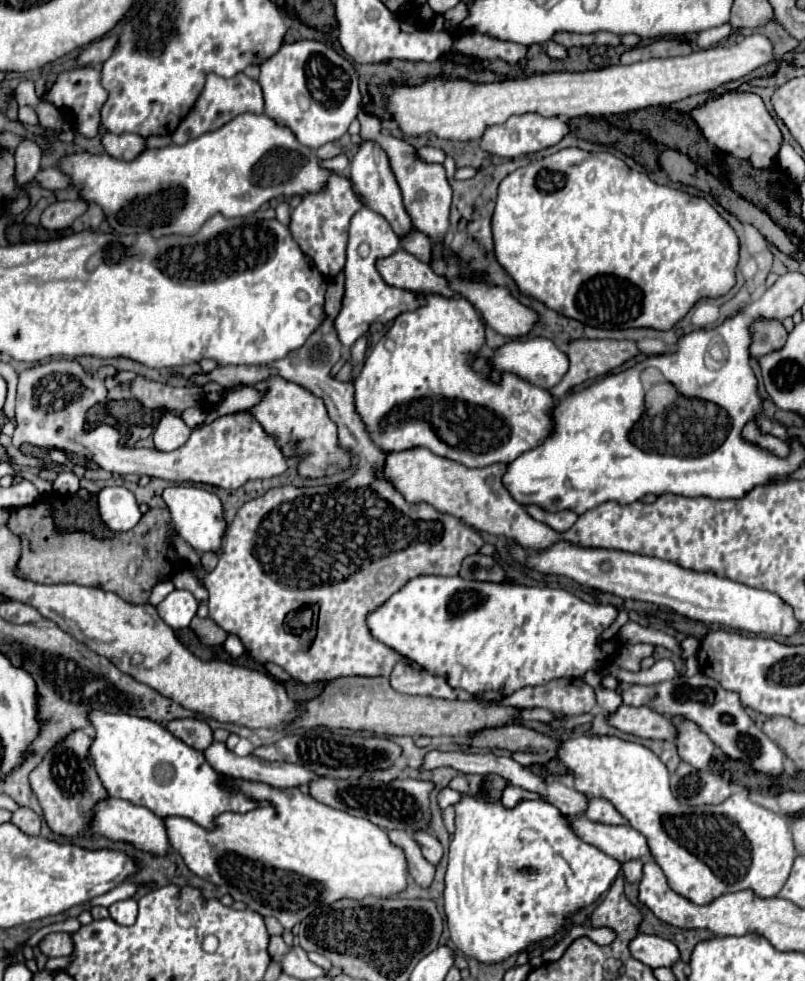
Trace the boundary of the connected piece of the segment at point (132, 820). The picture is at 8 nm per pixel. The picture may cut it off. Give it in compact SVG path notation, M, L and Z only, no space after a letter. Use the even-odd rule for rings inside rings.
M106 797L106 799L98 801L98 805L94 805L94 809L92 809L92 817L90 817L88 825L98 835L104 835L112 841L134 843L138 849L148 851L148 853L166 855L170 851L164 821L160 817L156 817L154 813L150 813L150 809L134 805L130 801L122 801L122 799L116 799L116 797Z

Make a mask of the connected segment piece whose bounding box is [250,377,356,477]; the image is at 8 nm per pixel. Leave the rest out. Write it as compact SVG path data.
M270 377L268 381L256 385L256 389L262 391L266 391L268 387L272 387L272 391L266 393L262 403L250 409L250 413L262 423L266 433L278 439L282 453L286 455L290 465L298 467L298 473L302 477L324 477L342 471L350 465L356 465L352 455L338 445L336 425L330 421L320 397L308 393L304 387L296 383L284 381L282 377Z

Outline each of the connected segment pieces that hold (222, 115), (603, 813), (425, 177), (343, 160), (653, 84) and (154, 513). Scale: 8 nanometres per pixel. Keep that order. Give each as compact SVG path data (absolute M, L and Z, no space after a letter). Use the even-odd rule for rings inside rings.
M210 73L206 77L206 87L202 95L198 97L194 109L188 113L188 117L178 125L178 129L172 135L172 141L176 145L184 145L186 141L192 141L194 137L200 137L202 133L208 133L210 129L220 129L226 125L226 121L232 121L236 115L242 113L264 113L264 97L258 81L248 79L244 73L238 73L232 79L224 79L220 75Z
M588 797L588 807L586 807L584 815L592 821L606 823L606 825L624 825L626 823L626 819L604 797Z
M360 113L358 115L358 121L362 125L362 131L360 131L360 137L364 139L370 139L370 141L376 141L390 157L390 165L392 165L392 171L396 175L396 181L402 189L402 197L404 197L404 207L412 219L412 225L426 233L426 237L430 237L432 245L434 245L434 253L432 253L432 261L430 261L430 267L434 269L434 273L442 275L442 277L448 277L448 265L446 265L446 259L444 259L444 237L448 233L448 227L450 227L450 201L452 201L452 189L446 181L446 173L444 173L444 167L442 165L428 165L424 161L420 161L416 157L416 151L414 147L410 147L408 143L404 143L402 139L396 139L392 135L384 135L382 133L382 127L380 127L380 119L376 115L370 115L370 113Z
M340 153L338 157L328 159L328 161L324 161L324 163L322 163L322 167L326 167L326 169L328 169L328 171L332 171L332 173L346 173L348 165L350 165L350 161L348 161L348 157L346 157L344 153Z
M754 33L736 45L698 49L686 57L648 59L632 65L610 65L582 73L544 73L532 75L528 79L486 85L468 83L462 79L448 81L442 77L416 87L388 85L388 111L404 135L414 137L434 133L440 139L472 141L480 139L486 127L504 123L512 115L540 113L544 117L556 115L560 119L574 119L582 115L616 115L646 107L670 105L690 95L712 91L728 81L742 79L772 59L774 47L770 39L766 35Z
M44 501L44 503L16 509L16 511L12 511L12 517L10 517L10 527L14 527L14 533L18 533L22 539L22 557L18 561L18 569L24 577L30 577L32 581L38 581L38 583L78 583L78 585L98 587L104 591L118 593L126 603L144 605L144 603L148 603L148 597L150 597L156 583L168 581L176 573L188 569L188 561L182 559L174 547L172 519L168 517L168 509L148 509L134 529L130 529L126 533L118 533L110 541L108 539L98 541L88 533L58 533L50 513L52 513L52 507ZM134 559L140 559L142 563L140 563L136 575L130 577L128 565Z

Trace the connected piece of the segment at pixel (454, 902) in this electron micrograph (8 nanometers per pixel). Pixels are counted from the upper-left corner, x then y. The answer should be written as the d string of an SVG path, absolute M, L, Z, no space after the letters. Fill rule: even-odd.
M462 795L460 801L454 803L454 811L456 831L448 855L444 909L454 945L466 957L484 965L502 963L564 931L566 923L572 921L578 911L598 901L600 895L610 889L620 871L618 861L580 841L572 833L566 817L546 801L520 801L508 809L502 801Z

